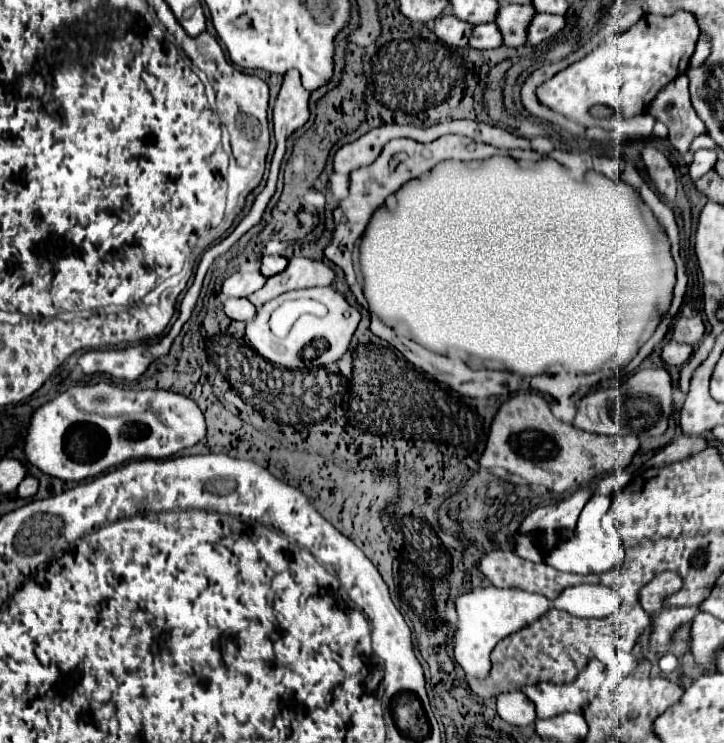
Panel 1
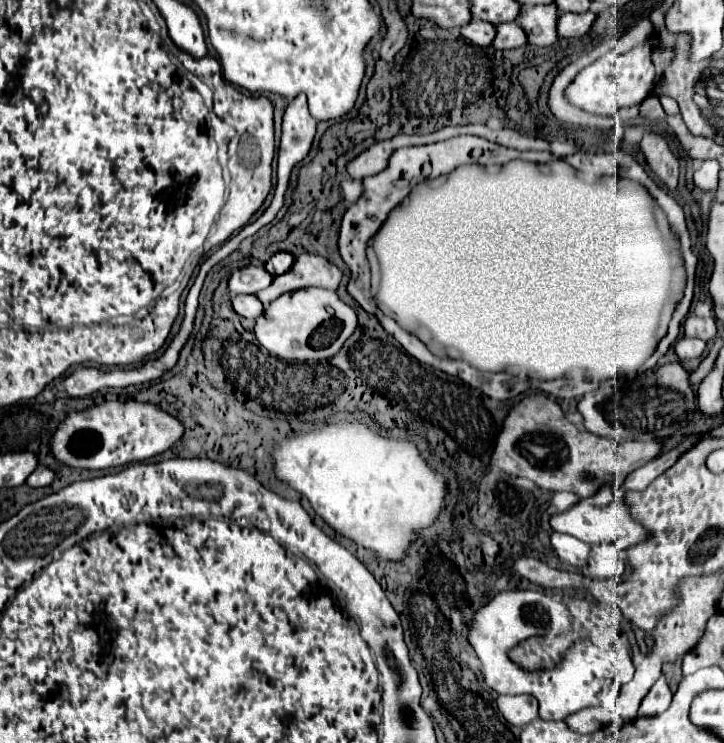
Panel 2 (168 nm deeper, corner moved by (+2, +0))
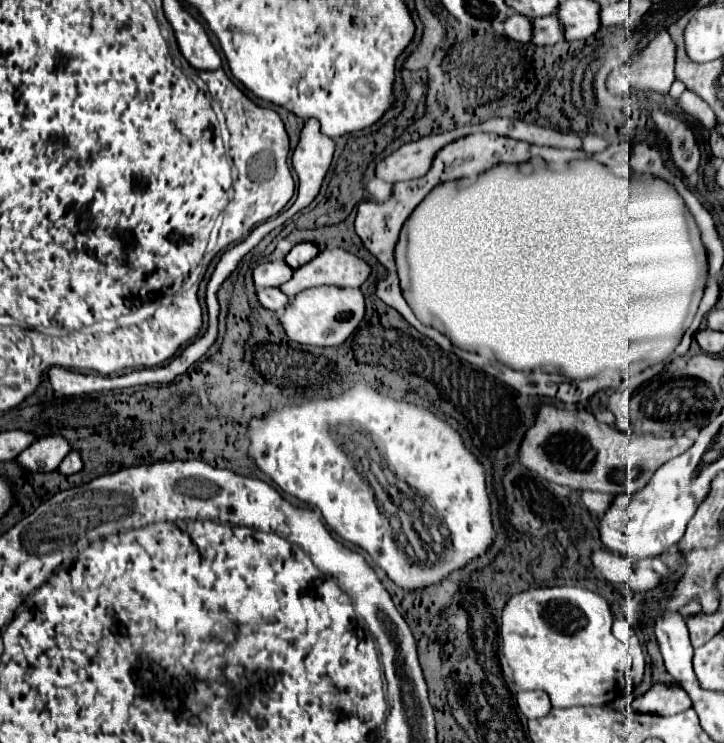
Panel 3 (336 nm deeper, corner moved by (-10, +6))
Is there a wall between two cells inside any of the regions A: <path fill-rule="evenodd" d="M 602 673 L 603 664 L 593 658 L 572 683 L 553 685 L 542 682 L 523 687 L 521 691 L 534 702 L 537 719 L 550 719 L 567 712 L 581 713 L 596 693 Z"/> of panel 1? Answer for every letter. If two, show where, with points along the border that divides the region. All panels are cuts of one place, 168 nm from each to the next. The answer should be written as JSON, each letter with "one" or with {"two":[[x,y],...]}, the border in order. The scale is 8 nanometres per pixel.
{"A":"one"}

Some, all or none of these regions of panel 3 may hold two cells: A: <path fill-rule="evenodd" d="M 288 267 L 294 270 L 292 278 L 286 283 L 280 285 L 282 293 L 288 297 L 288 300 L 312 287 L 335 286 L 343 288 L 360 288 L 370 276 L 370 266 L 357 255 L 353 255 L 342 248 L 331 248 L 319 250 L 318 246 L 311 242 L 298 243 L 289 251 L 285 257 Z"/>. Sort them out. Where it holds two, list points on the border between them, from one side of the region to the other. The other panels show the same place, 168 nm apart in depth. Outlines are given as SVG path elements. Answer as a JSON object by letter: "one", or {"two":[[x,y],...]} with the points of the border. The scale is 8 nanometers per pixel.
{"A":{"two":[[319,250],[310,260],[294,270]]}}

